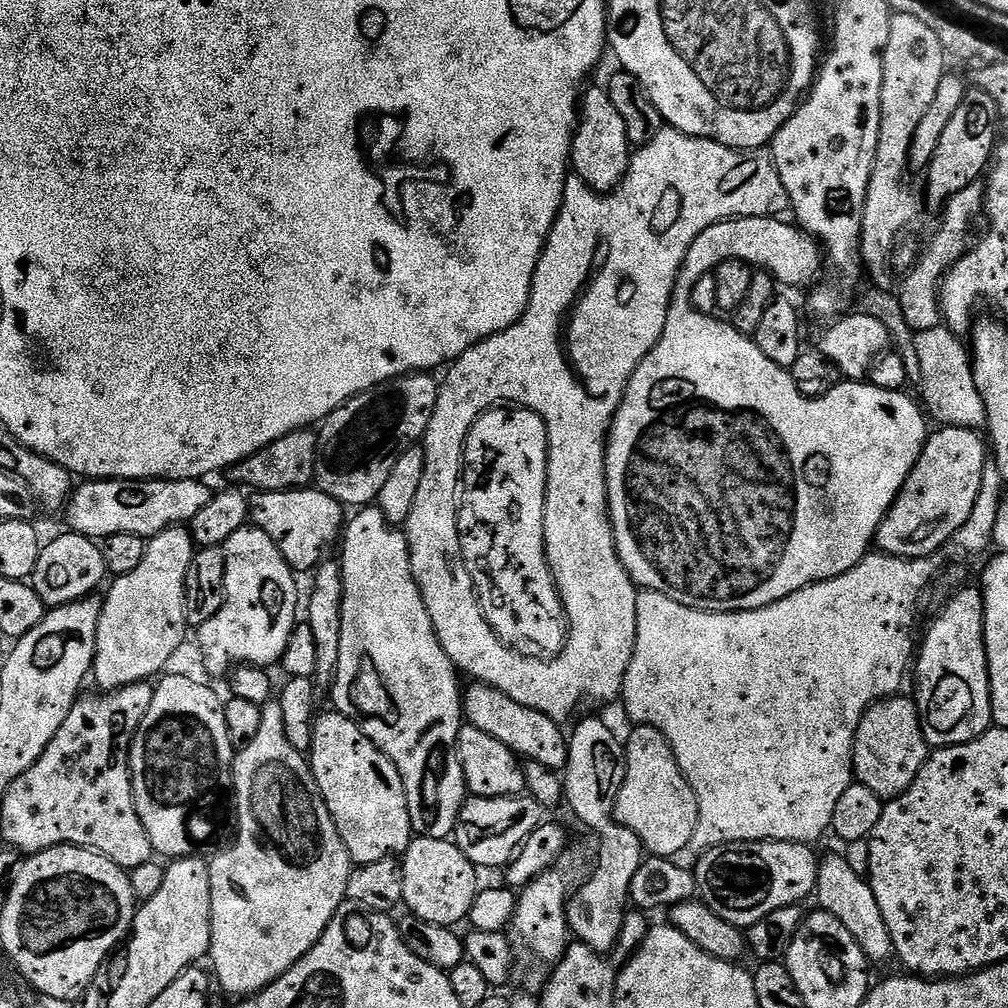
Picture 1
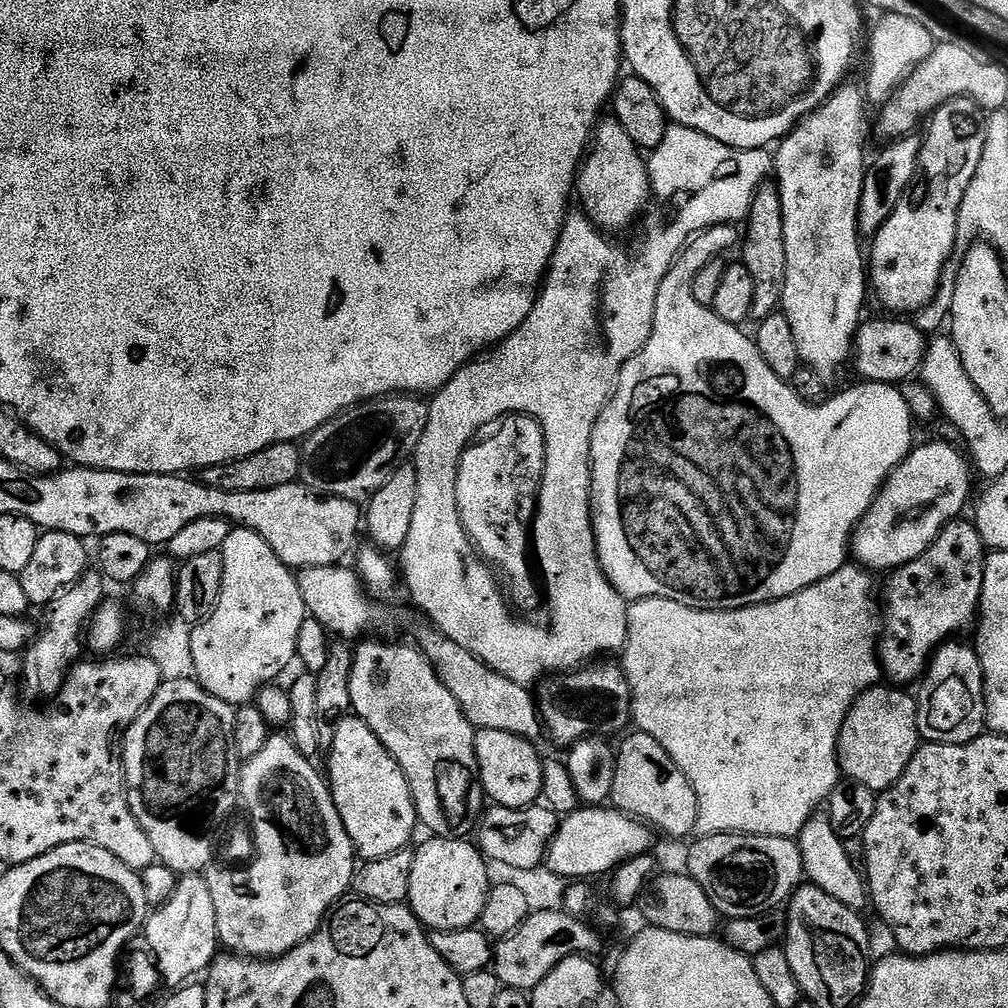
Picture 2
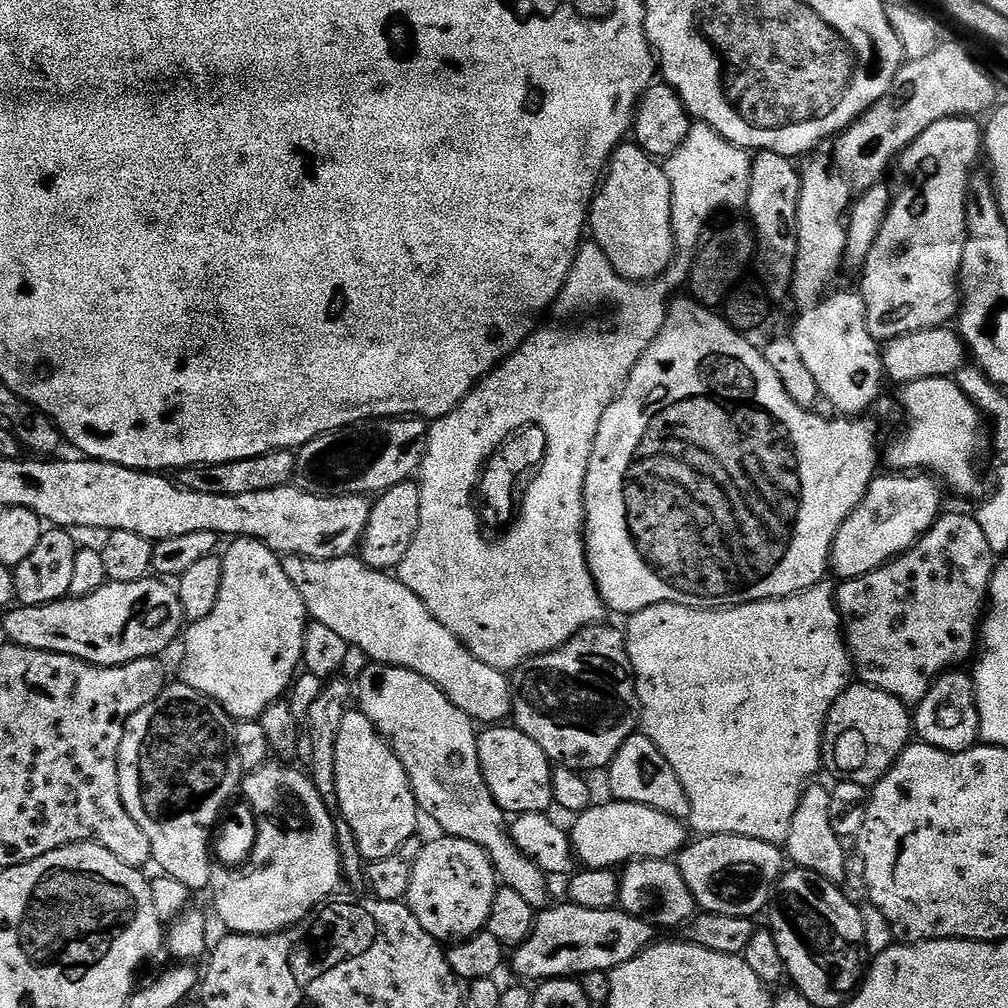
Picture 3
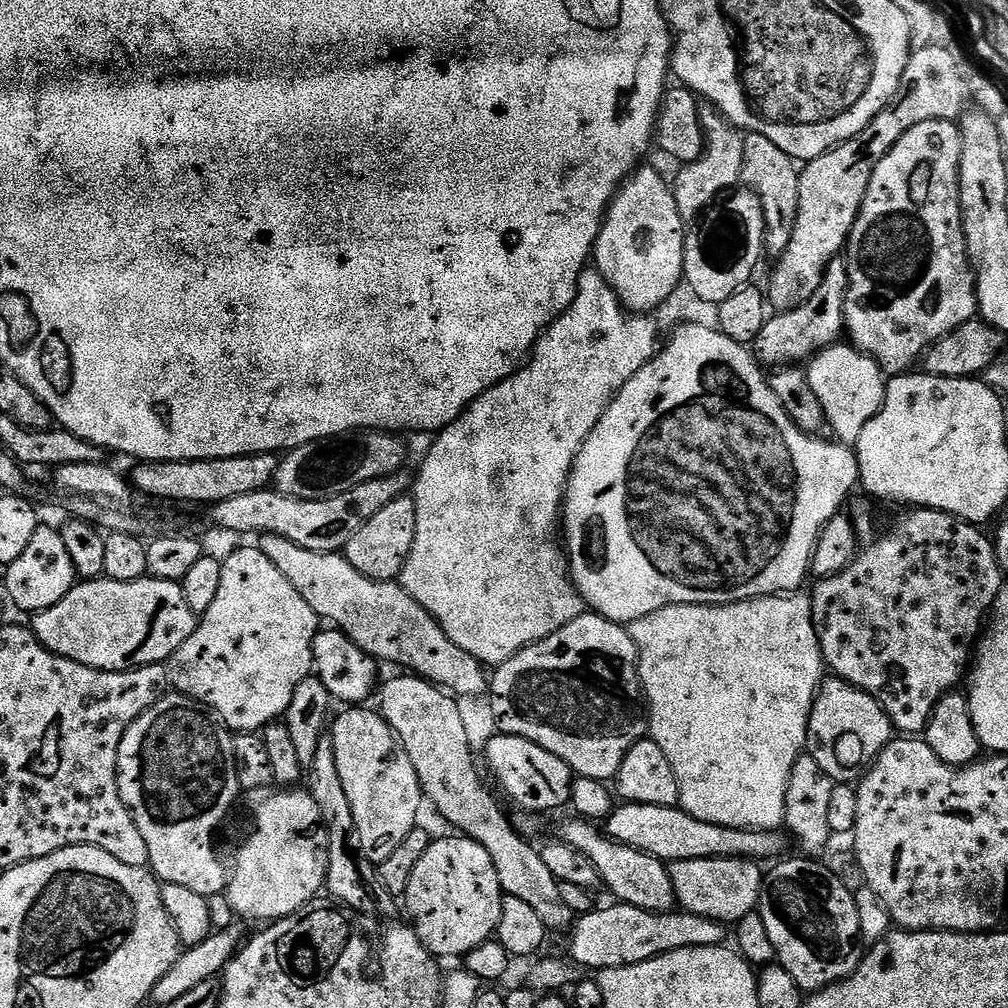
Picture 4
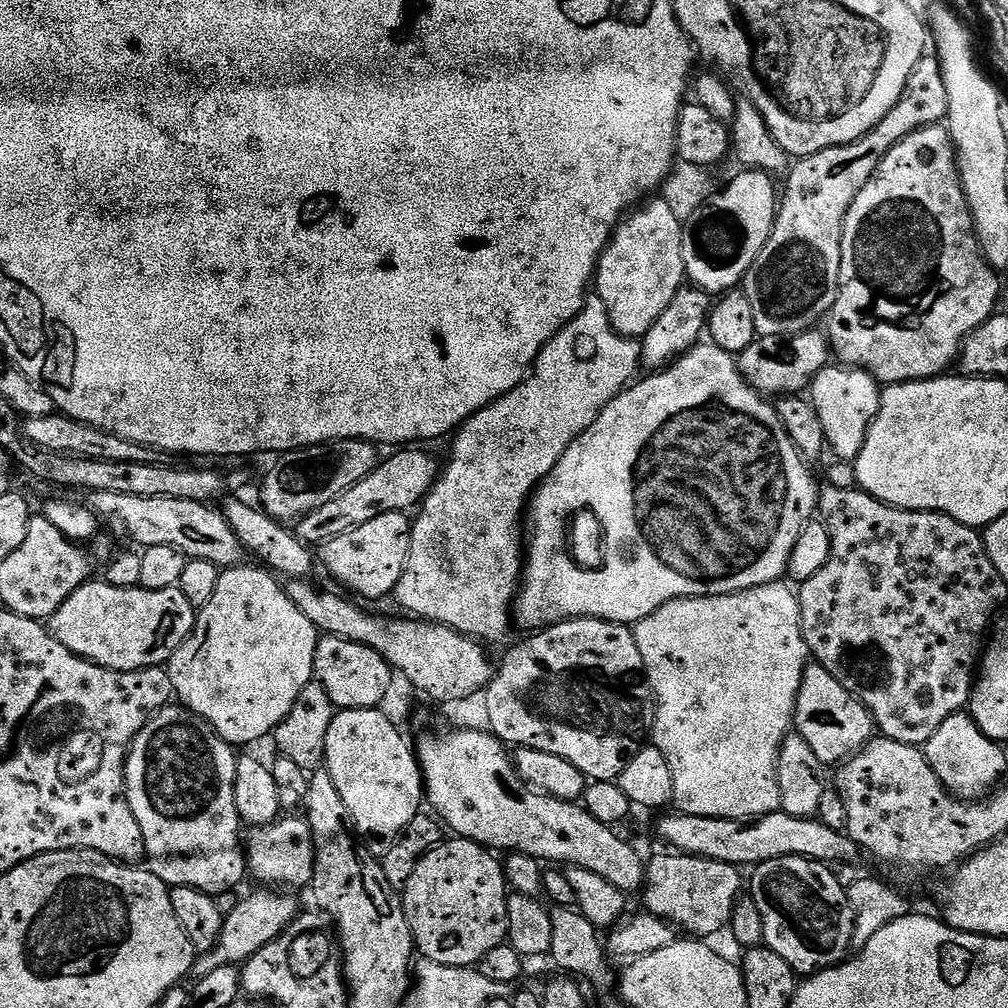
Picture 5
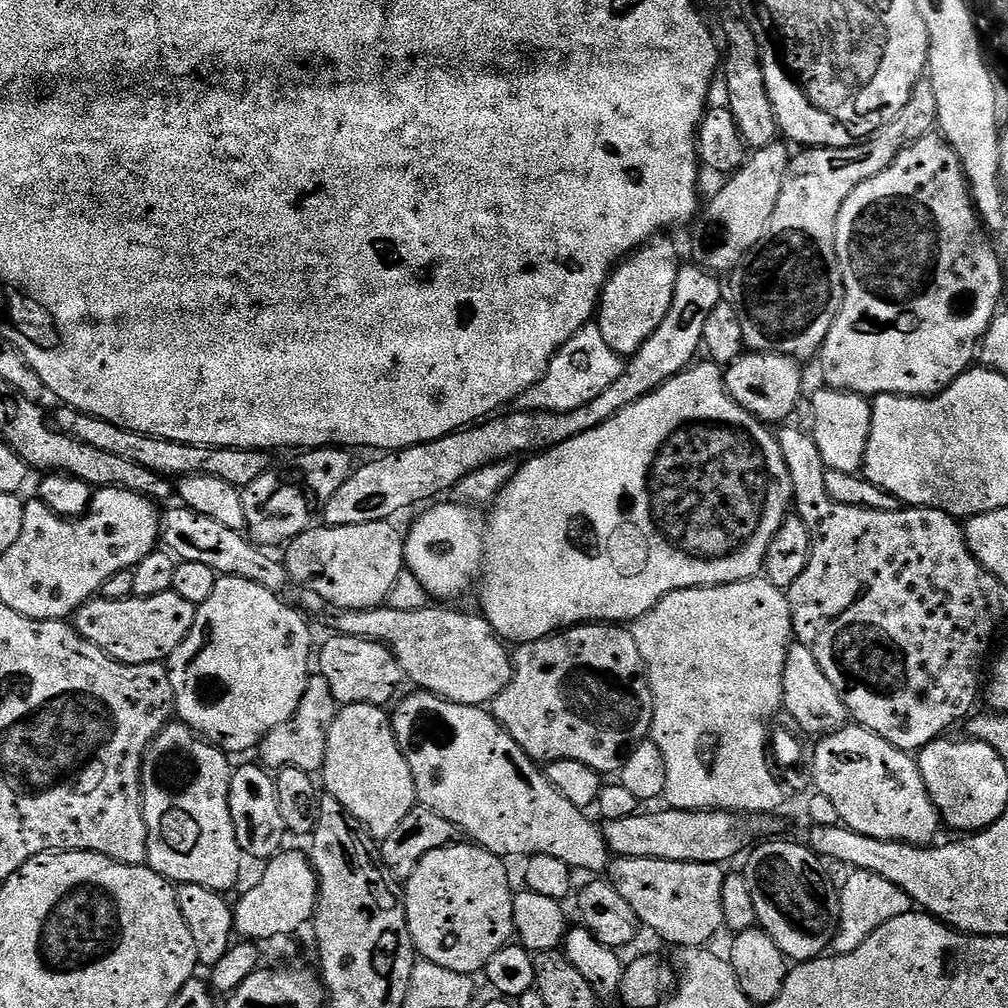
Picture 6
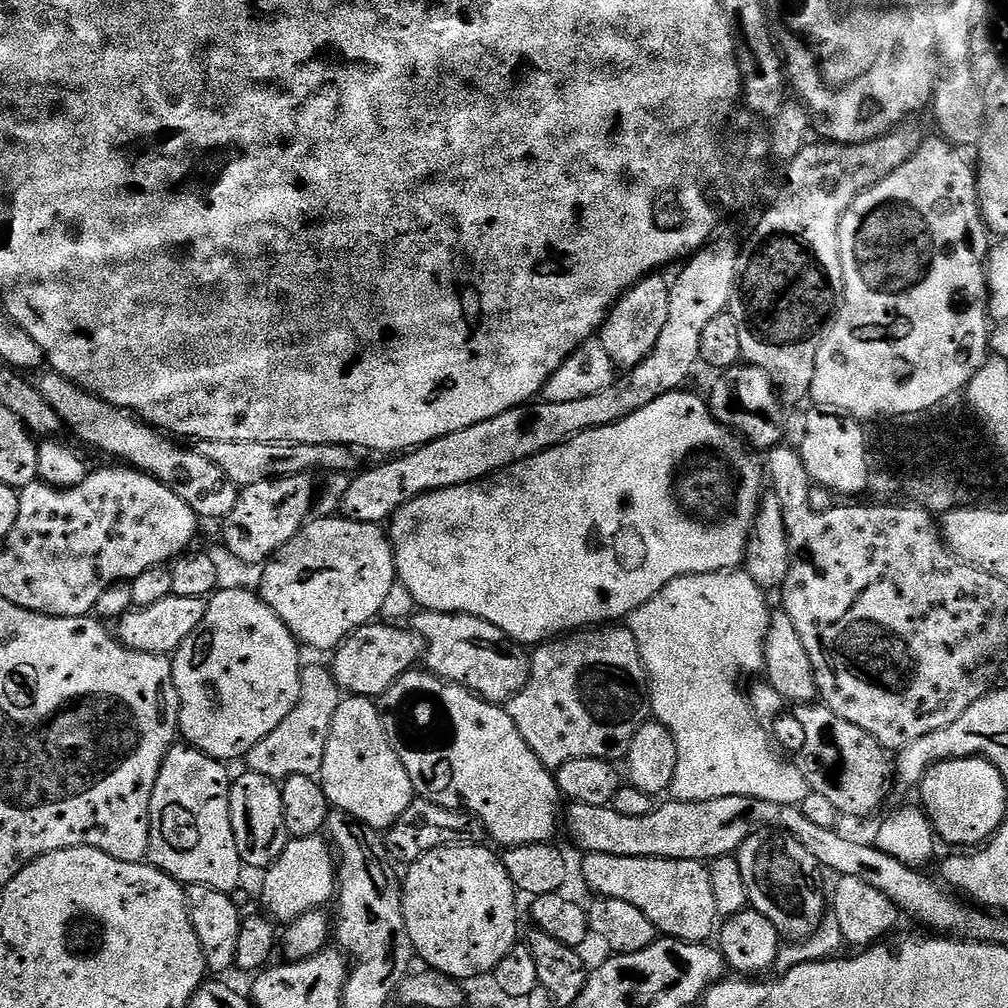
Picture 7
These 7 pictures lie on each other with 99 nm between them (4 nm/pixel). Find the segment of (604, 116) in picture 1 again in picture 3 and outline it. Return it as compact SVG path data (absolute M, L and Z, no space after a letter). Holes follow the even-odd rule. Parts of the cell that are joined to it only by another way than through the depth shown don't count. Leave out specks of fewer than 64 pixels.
M634 142L619 144L612 152L612 158L608 161L606 175L592 200L592 208L588 211L588 224L590 225L591 239L606 254L610 266L623 280L633 282L651 282L667 273L672 264L672 255L677 255L676 239L672 233L672 187L668 175L664 173L664 164L659 159L647 156Z

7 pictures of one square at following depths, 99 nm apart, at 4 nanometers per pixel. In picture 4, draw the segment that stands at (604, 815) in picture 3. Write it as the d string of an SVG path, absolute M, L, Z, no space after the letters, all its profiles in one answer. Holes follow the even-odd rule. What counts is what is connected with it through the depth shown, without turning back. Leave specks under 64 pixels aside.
M627 802L613 807L612 814L606 821L606 832L619 844L656 856L665 862L718 856L742 856L745 860L772 862L781 855L779 852L784 848L785 836L785 833L780 830L763 832L749 828L727 828L702 822L679 806L667 808Z

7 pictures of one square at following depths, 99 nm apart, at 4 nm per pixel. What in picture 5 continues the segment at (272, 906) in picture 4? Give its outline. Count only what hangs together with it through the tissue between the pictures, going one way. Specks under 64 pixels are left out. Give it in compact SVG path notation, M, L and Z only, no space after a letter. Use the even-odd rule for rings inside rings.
M288 814L270 824L262 824L251 829L246 836L246 868L264 886L279 886L284 890L296 890L311 885L316 861L316 847L312 841L312 831L307 819Z

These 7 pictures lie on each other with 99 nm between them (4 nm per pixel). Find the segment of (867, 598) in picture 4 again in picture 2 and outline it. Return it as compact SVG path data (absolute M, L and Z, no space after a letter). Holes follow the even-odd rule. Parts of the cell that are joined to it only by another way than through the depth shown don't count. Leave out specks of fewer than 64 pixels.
M957 518L947 524L938 538L914 562L895 569L882 584L882 631L878 636L880 667L893 685L912 686L923 677L941 644L947 644L963 628L971 629L980 610L986 549L971 519Z

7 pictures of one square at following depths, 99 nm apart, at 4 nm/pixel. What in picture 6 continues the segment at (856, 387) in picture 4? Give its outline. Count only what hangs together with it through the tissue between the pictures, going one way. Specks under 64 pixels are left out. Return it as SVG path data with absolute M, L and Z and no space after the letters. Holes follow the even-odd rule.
M827 386L812 396L812 428L810 435L822 454L824 467L830 471L859 473L864 466L864 455L871 432L872 405L856 392L842 392Z

